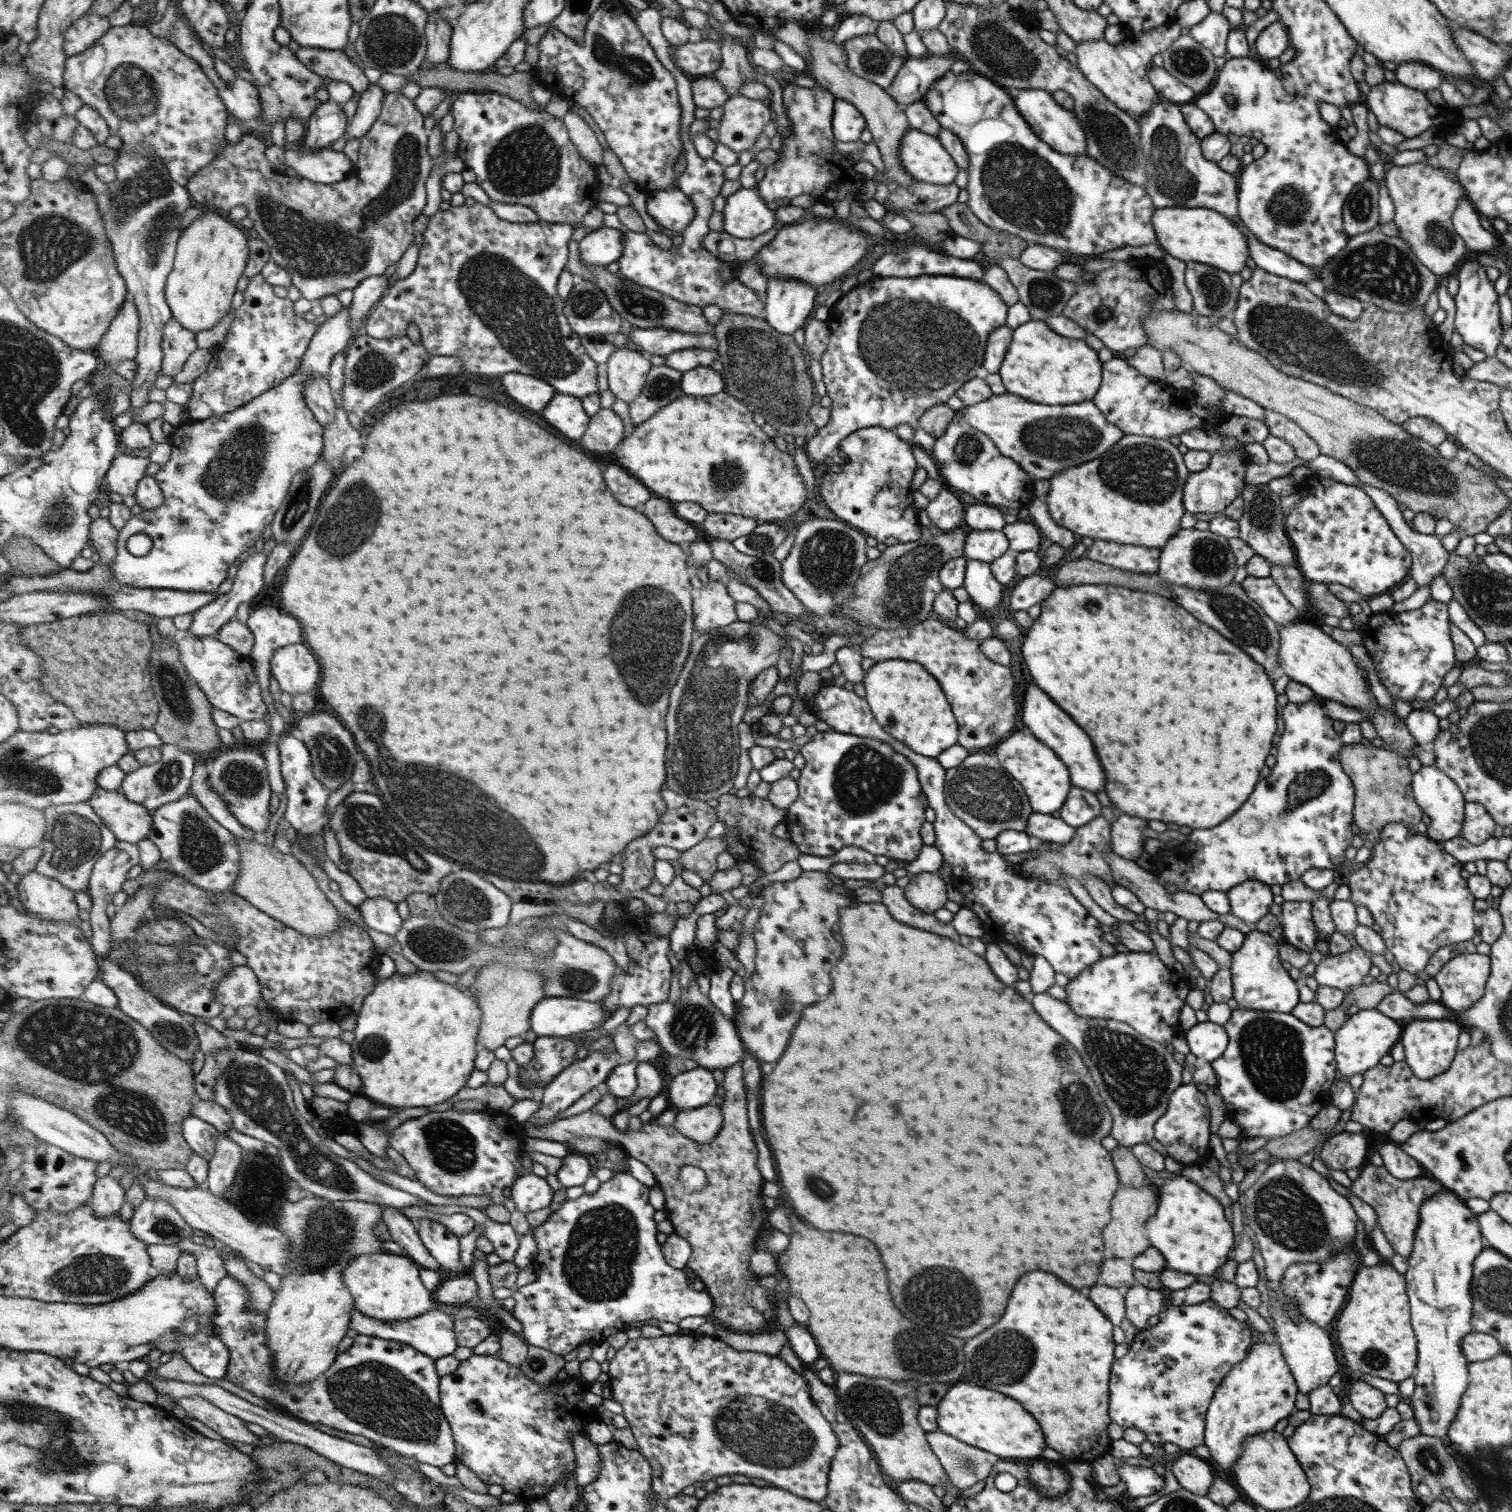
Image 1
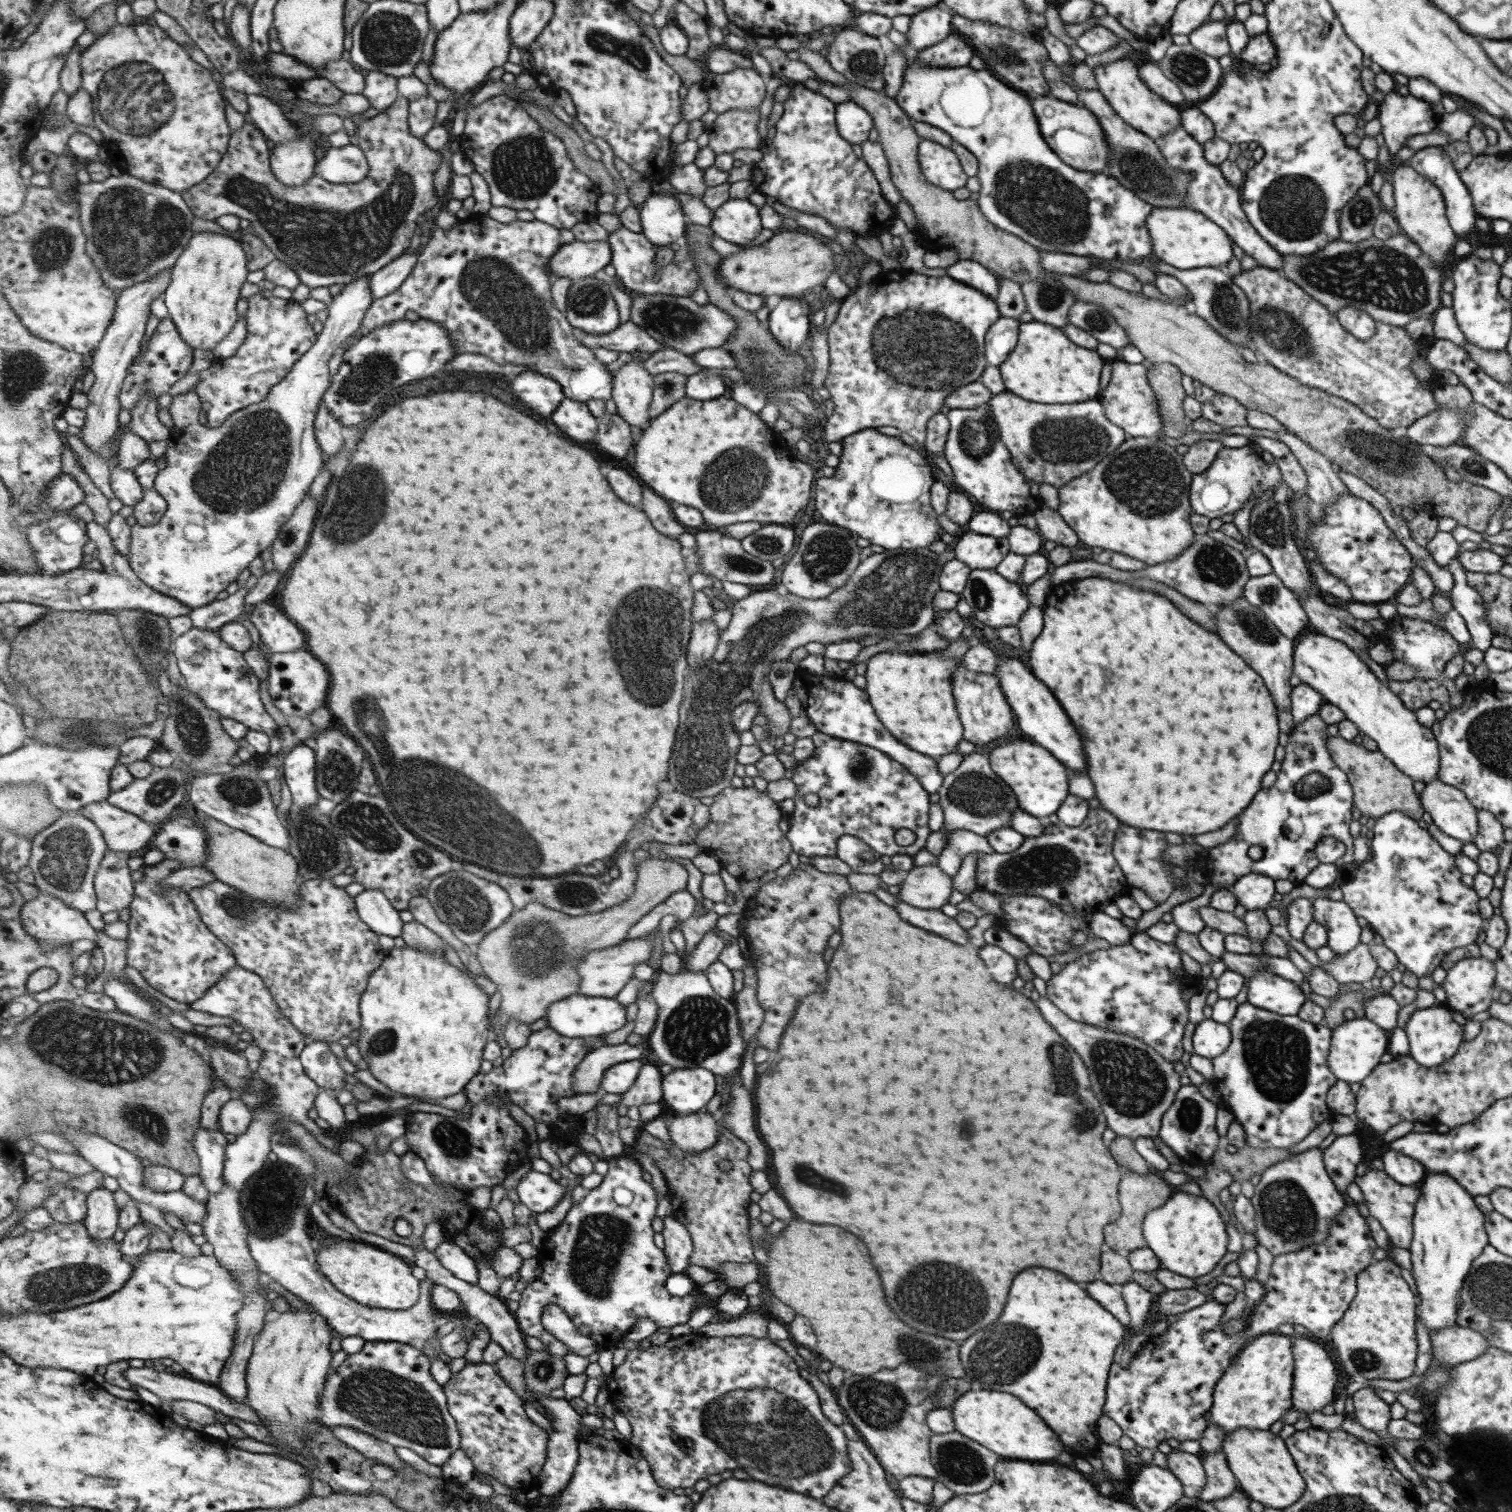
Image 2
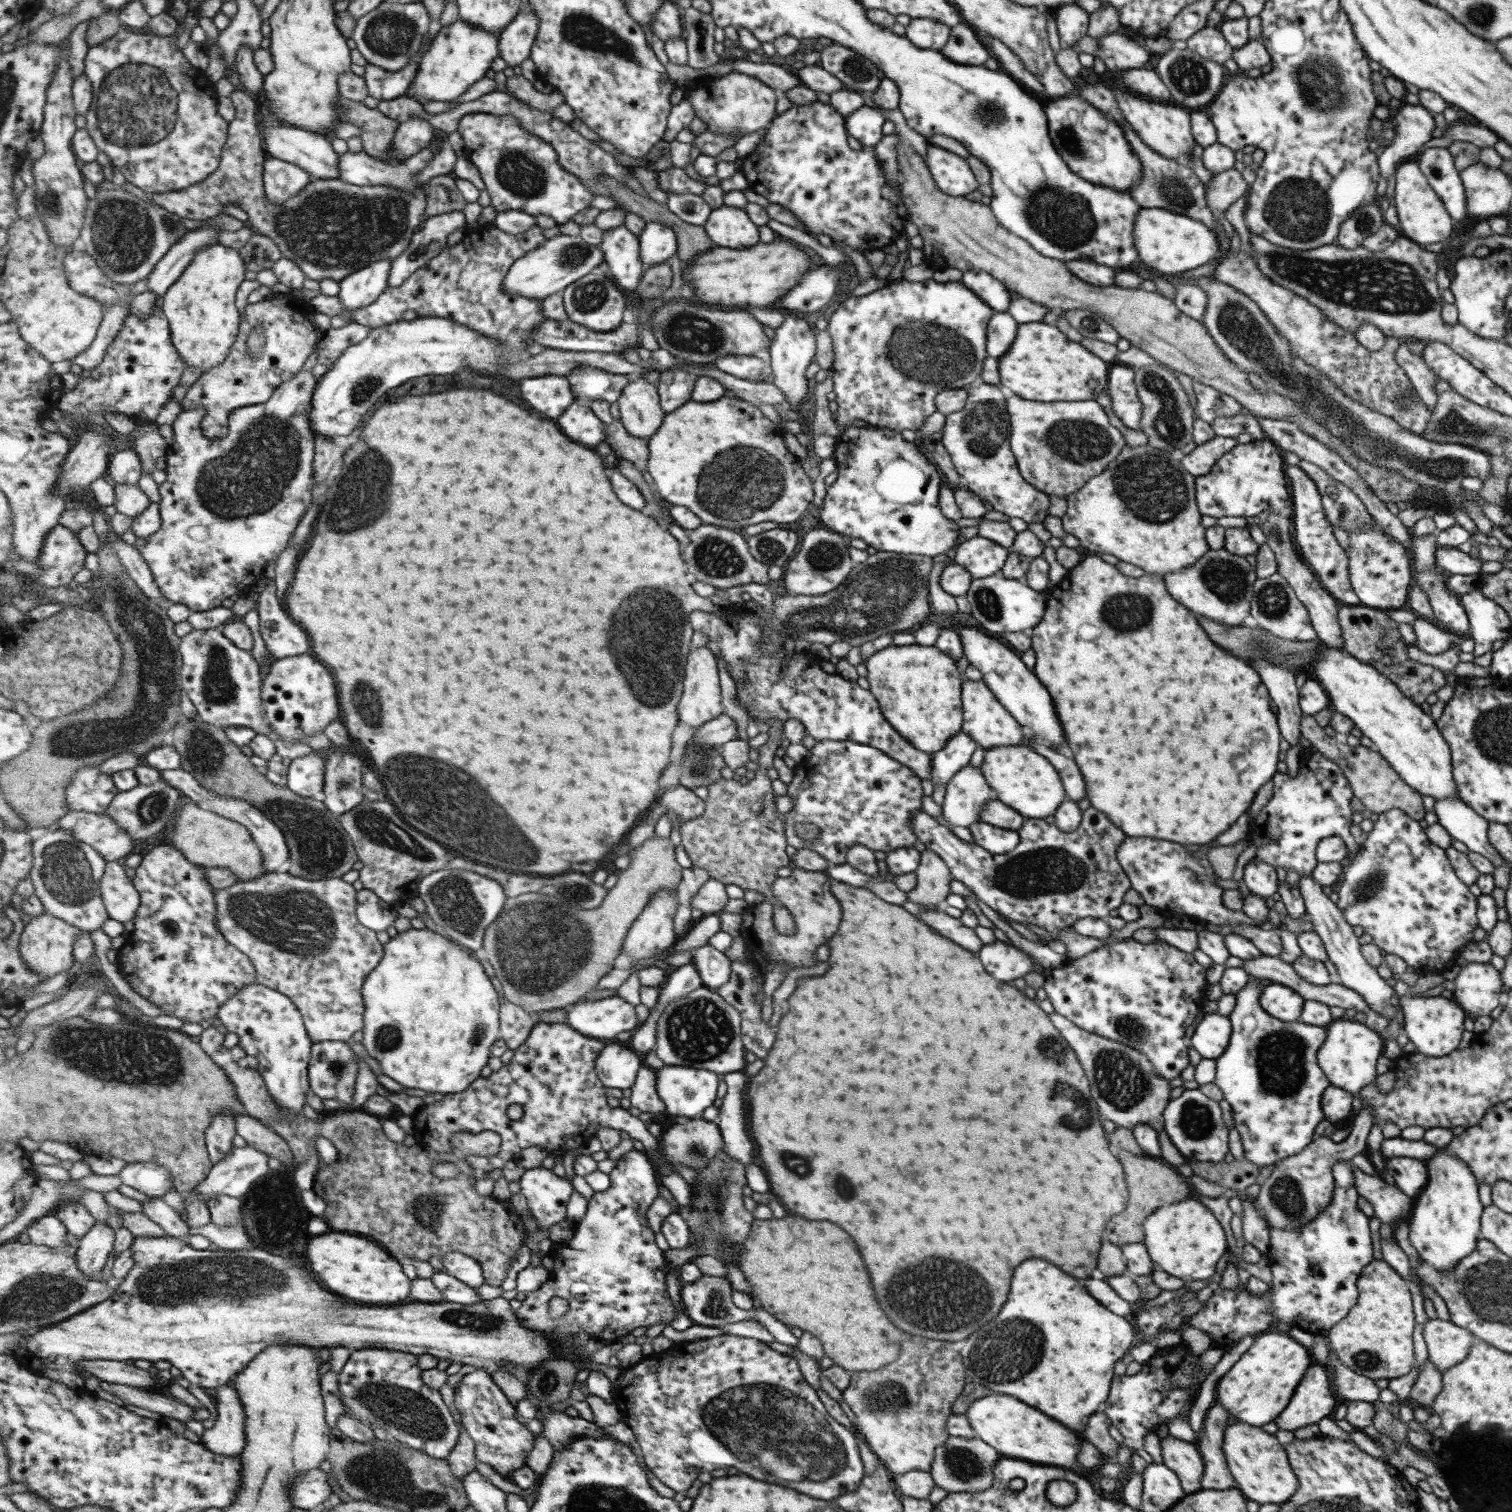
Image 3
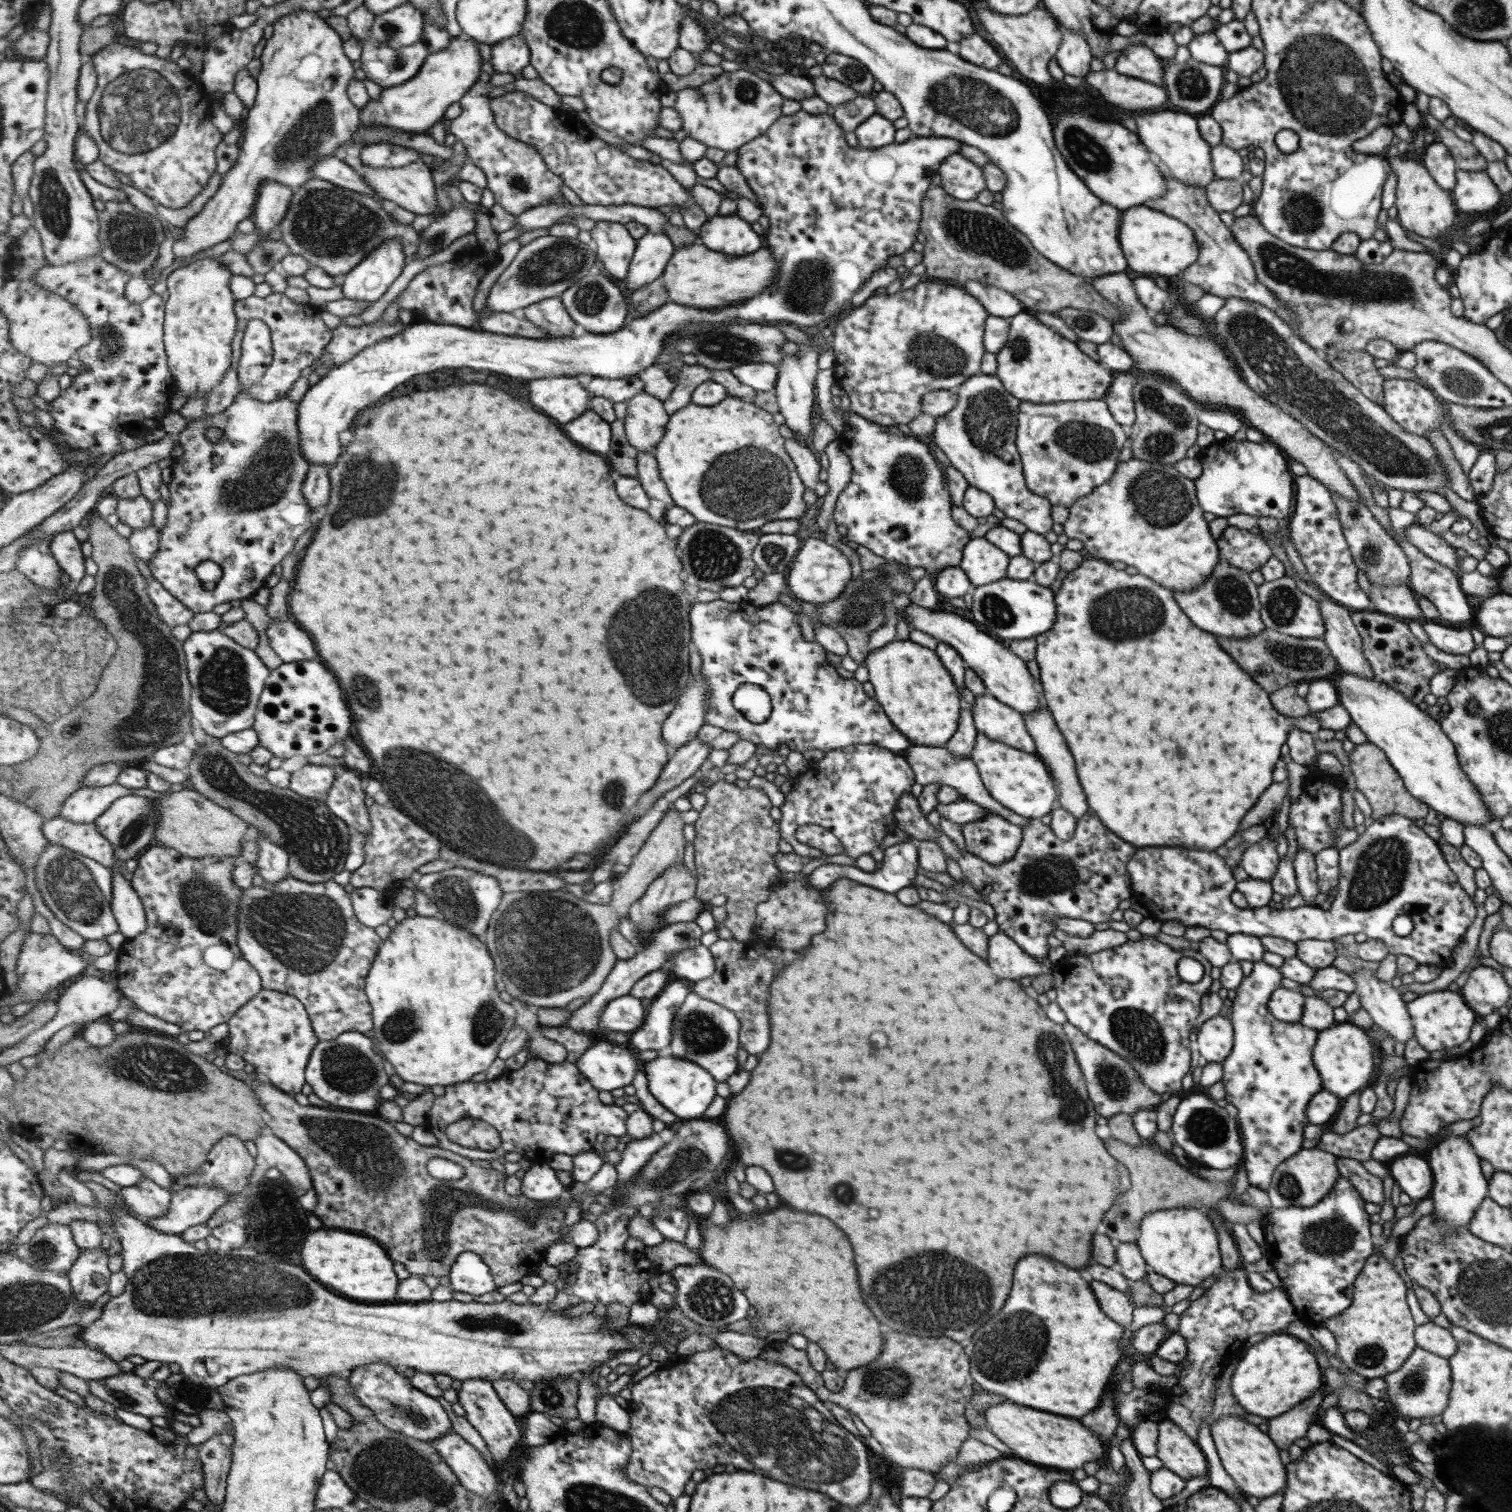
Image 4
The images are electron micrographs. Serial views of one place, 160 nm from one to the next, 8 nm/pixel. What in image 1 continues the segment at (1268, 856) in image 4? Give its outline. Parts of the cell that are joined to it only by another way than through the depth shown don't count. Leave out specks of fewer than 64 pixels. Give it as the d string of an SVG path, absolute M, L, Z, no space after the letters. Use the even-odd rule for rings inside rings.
M1248 880L1230 888L1226 892L1229 913L1252 927L1255 922L1267 914L1272 904L1269 887L1258 880Z

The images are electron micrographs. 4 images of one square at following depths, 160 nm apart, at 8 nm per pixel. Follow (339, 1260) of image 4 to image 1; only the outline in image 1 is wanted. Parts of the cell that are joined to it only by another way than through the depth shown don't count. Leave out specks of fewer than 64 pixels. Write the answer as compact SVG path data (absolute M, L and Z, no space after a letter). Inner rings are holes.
M379 1254L379 1255L365 1255L357 1257L354 1262L346 1266L346 1270L342 1273L345 1276L345 1283L347 1288L350 1288L351 1294L355 1299L355 1306L367 1316L372 1319L384 1320L385 1322L395 1322L398 1320L405 1319L416 1319L421 1315L427 1314L430 1308L440 1308L445 1314L453 1316L457 1314L459 1309L462 1307L448 1306L447 1304L440 1304L434 1293L427 1290L427 1287L423 1282L421 1282L421 1272L422 1267L416 1263L411 1257L398 1256L395 1254Z

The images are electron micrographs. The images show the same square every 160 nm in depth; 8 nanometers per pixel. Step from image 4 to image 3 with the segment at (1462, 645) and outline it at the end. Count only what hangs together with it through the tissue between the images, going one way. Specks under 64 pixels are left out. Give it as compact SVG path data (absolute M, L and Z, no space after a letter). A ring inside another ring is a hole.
M1416 618L1411 626L1415 635L1413 646L1426 654L1447 652L1451 647L1459 647L1463 637L1454 635L1452 632L1442 632L1429 620Z

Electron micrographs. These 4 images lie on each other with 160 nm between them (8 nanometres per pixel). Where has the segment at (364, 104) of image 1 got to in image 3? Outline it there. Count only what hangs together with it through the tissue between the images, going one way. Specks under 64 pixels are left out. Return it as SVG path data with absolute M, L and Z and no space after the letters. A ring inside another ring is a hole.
M423 53L414 56L409 66L398 71L390 71L368 63L365 66L366 83L371 97L391 100L406 96L411 83L416 79Z

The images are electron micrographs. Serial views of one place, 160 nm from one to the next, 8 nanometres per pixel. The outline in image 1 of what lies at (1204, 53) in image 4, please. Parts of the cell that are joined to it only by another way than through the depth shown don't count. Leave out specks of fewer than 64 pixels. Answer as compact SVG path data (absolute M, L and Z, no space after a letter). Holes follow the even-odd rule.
M1210 12L1199 24L1191 26L1188 34L1213 56L1223 56L1226 38L1232 28L1221 12Z

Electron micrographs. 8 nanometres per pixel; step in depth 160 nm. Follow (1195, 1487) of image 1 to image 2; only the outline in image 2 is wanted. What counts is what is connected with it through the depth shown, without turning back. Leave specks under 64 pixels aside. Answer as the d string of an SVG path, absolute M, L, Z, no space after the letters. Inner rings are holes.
M1171 1449L1166 1454L1166 1468L1182 1484L1183 1495L1187 1497L1199 1496L1205 1484L1202 1459L1199 1454L1190 1454L1179 1449Z

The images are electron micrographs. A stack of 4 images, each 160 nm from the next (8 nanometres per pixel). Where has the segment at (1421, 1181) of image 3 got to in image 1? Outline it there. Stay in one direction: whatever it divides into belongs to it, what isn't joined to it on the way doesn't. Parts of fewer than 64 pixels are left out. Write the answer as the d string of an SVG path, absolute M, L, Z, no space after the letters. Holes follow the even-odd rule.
M1387 1142L1385 1145L1381 1145L1377 1151L1382 1158L1385 1171L1396 1180L1410 1180L1419 1177L1421 1174L1420 1164L1403 1152L1399 1146L1393 1146L1393 1144Z

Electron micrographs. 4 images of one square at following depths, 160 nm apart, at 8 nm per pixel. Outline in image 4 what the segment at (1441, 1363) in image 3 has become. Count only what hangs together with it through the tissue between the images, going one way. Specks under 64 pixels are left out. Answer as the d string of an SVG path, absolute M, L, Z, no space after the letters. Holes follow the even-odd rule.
M1428 1321L1414 1326L1414 1343L1424 1351L1448 1359L1455 1354L1457 1345L1448 1329L1439 1327Z

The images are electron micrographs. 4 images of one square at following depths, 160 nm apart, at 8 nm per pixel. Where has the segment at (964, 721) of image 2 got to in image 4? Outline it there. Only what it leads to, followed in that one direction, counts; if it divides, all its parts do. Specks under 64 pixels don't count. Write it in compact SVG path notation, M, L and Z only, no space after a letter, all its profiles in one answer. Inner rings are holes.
M985 693L974 698L970 711L979 734L1015 750L1035 754L1033 739L1026 731L1022 715L1014 708Z

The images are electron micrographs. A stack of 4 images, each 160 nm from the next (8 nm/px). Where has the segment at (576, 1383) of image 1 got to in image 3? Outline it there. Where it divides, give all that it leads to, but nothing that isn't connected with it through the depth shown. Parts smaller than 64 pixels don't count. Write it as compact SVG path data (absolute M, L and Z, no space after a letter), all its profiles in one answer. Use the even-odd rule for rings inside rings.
M485 1368L464 1375L454 1393L454 1404L462 1416L463 1425L476 1442L478 1460L510 1480L513 1470L527 1466L528 1456L534 1450L539 1434L535 1436L527 1426L515 1419L515 1405Z

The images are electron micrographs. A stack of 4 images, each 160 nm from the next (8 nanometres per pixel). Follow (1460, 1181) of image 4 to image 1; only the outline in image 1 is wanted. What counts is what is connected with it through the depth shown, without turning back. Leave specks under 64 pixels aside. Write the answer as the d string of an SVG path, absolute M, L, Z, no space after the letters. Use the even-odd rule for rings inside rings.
M1445 1188L1425 1199L1420 1204L1418 1215L1412 1252L1407 1257L1407 1268L1403 1274L1417 1353L1414 1391L1407 1401L1420 1435L1442 1439L1458 1411L1460 1396L1468 1384L1468 1362L1461 1352L1460 1342L1472 1331L1472 1262L1486 1245L1476 1215L1461 1198Z

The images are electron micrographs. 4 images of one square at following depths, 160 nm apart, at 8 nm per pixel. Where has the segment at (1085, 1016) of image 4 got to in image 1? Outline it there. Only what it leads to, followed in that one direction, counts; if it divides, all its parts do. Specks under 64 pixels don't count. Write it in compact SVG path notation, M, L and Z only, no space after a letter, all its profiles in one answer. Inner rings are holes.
M1116 952L1111 956L1101 957L1097 962L1081 970L1077 976L1070 978L1065 989L1064 1003L1077 1015L1089 1018L1116 1020L1128 1024L1141 1036L1154 1040L1163 1046L1171 1042L1171 1038L1179 1031L1179 1011L1184 1005L1185 996L1191 988L1185 973L1167 968L1152 952Z

